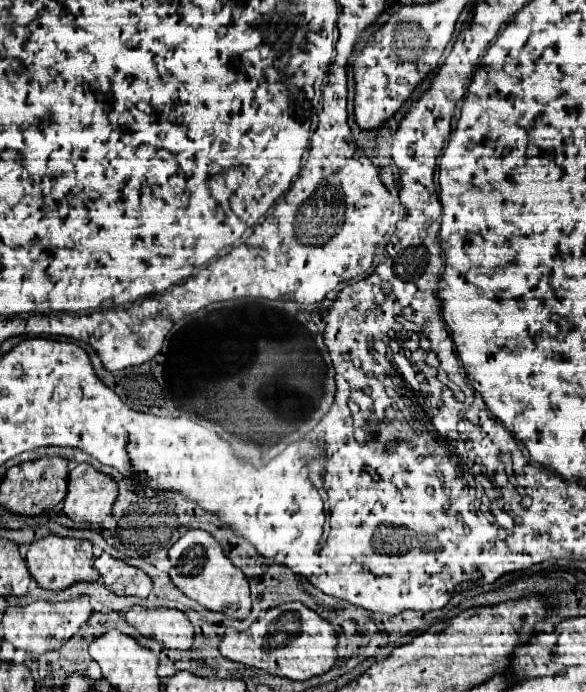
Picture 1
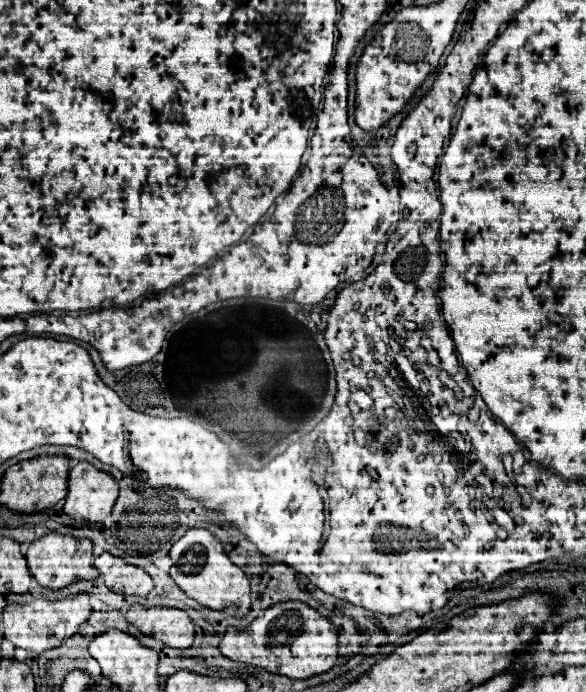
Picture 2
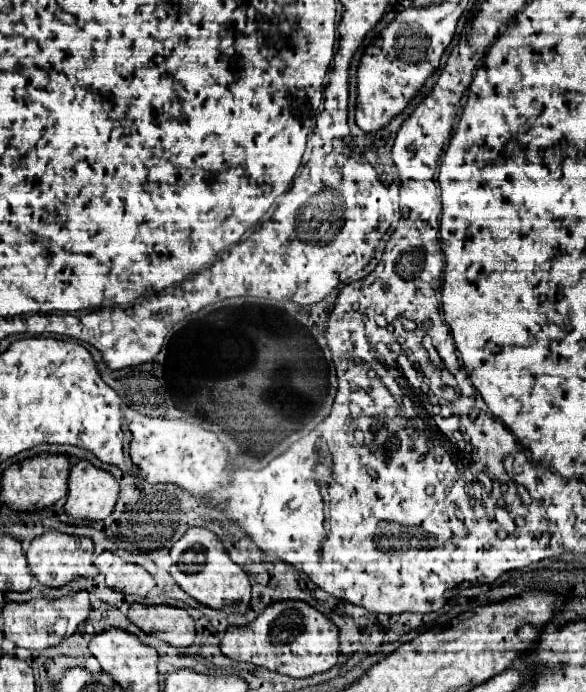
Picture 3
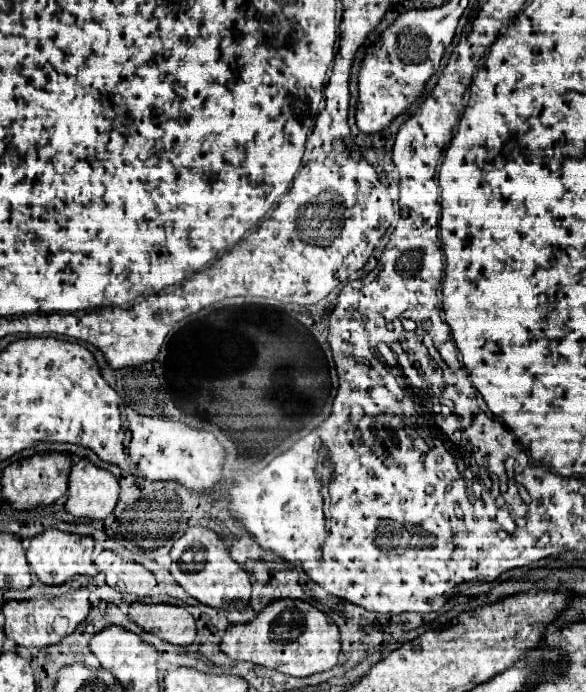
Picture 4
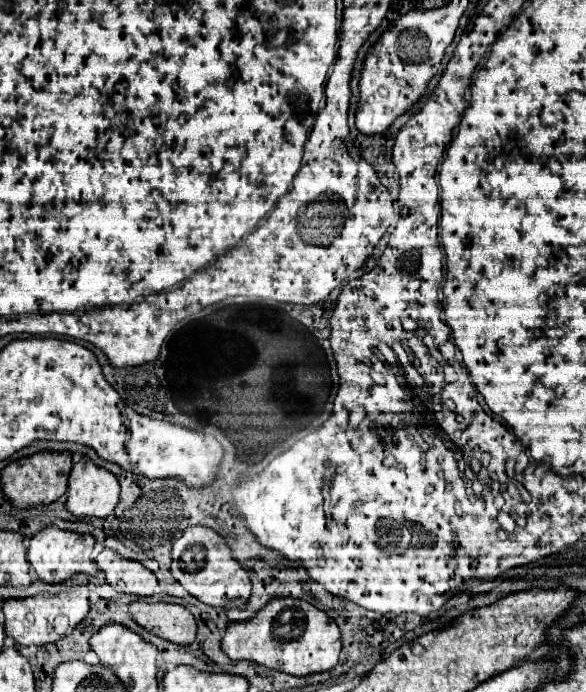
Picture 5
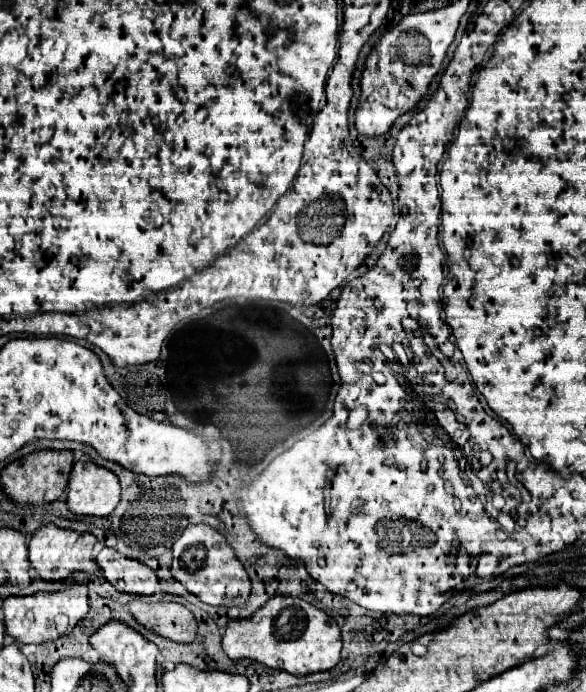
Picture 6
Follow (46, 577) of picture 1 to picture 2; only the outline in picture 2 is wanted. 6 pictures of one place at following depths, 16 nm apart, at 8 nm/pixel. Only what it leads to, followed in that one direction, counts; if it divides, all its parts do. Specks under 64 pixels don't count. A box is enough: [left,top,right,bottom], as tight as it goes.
[26,532,98,590]

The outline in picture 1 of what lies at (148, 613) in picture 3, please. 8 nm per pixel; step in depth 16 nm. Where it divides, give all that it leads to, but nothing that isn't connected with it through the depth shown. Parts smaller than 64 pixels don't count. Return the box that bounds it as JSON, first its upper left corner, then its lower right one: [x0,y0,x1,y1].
[126,606,194,650]

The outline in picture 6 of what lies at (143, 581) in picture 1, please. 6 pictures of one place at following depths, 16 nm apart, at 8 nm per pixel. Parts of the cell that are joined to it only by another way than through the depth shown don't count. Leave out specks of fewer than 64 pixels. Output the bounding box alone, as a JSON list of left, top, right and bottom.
[96,547,158,596]

